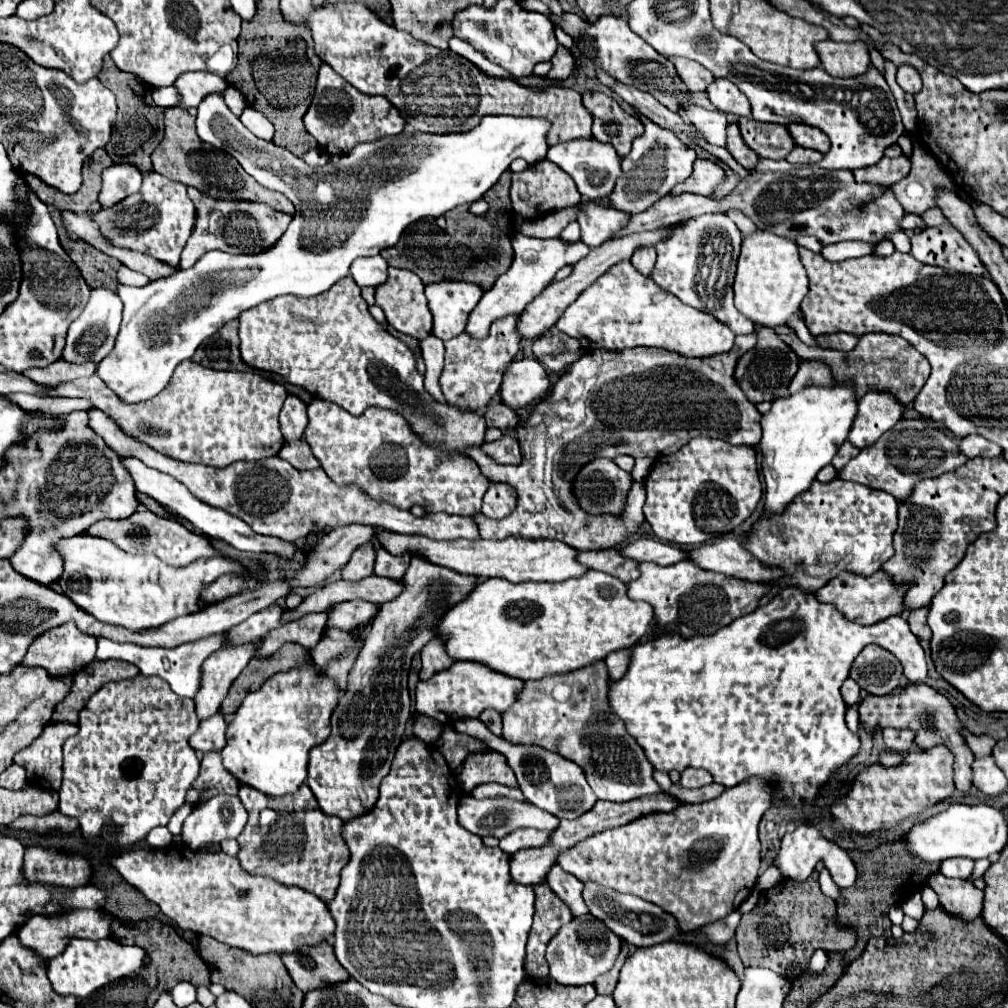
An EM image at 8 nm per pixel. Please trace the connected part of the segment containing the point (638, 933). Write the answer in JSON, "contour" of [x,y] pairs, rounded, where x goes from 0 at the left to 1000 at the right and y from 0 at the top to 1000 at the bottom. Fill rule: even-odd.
{"contour":[[[580,875],[578,877],[578,893],[590,911],[600,915],[616,933],[620,933],[622,937],[626,937],[630,940],[648,938],[648,937],[654,937],[654,935],[674,929],[670,911],[666,911],[662,905],[658,905],[658,901],[654,901],[646,895],[640,895],[634,889],[616,887],[608,881],[602,881],[602,879],[596,879],[590,875]]]}

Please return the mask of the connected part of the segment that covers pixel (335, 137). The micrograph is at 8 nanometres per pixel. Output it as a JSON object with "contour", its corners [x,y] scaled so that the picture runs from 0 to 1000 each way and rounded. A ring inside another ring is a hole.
{"contour":[[[318,63],[311,101],[301,115],[303,129],[314,139],[314,143],[326,153],[344,153],[356,141],[370,141],[372,137],[398,133],[402,119],[396,109],[384,101],[384,97],[356,93],[346,81],[342,81],[328,65]]]}

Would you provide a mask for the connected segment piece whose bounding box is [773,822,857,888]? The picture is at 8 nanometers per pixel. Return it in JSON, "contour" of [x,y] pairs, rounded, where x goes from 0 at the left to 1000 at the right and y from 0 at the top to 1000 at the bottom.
{"contour":[[[805,815],[793,817],[788,825],[780,826],[776,830],[771,849],[767,851],[767,859],[773,861],[773,865],[777,867],[777,871],[785,871],[789,875],[797,875],[797,873],[801,873],[805,869],[805,865],[809,863],[809,857],[813,853],[816,853],[820,857],[820,863],[824,865],[824,871],[826,871],[826,875],[832,881],[842,881],[842,879],[848,877],[850,863],[848,863],[842,847],[838,843],[834,843],[826,833],[816,831],[813,827],[813,823]]]}

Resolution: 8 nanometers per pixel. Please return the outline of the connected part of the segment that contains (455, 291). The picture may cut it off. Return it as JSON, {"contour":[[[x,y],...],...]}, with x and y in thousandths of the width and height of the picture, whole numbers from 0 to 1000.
{"contour":[[[438,278],[422,284],[422,294],[426,298],[426,308],[430,312],[428,331],[443,339],[461,327],[467,308],[479,294],[473,282]]]}

